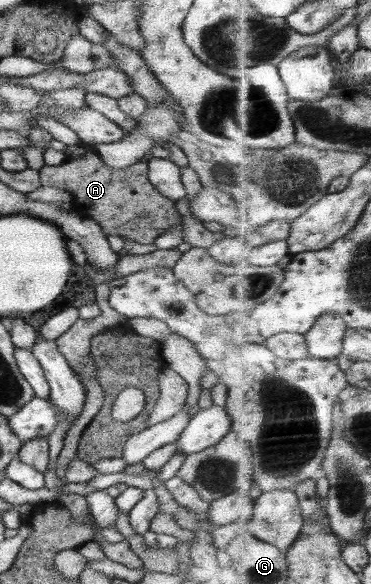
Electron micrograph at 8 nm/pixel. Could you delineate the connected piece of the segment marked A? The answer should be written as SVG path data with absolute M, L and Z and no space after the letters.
M91 146L91 150L87 154L83 154L77 159L67 157L64 162L55 166L45 164L39 170L39 173L40 182L43 186L55 186L71 192L75 211L80 216L96 221L105 235L118 235L143 245L149 245L154 243L155 239L163 232L166 232L169 227L181 222L181 211L183 209L178 203L167 199L162 193L156 191L155 186L151 185L151 182L148 180L147 169L148 164L142 160L124 168L112 168L95 153Z

